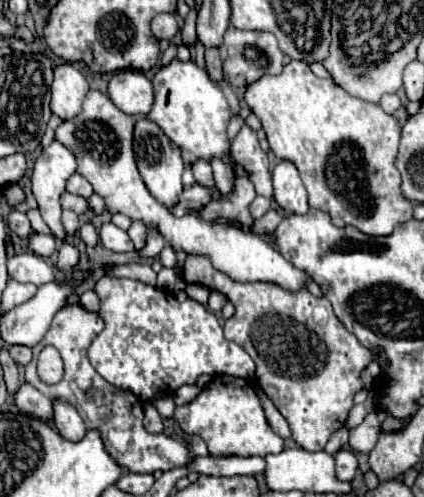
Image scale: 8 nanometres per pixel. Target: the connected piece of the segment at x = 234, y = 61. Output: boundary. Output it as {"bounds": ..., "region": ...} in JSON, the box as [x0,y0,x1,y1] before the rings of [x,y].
{"bounds":[220,28,284,86],"region":[[[228,28],[224,34],[224,42],[220,46],[220,56],[224,62],[224,80],[228,80],[232,86],[246,86],[264,76],[266,72],[280,74],[284,66],[282,64],[284,54],[270,32],[248,32],[248,30]]]}

